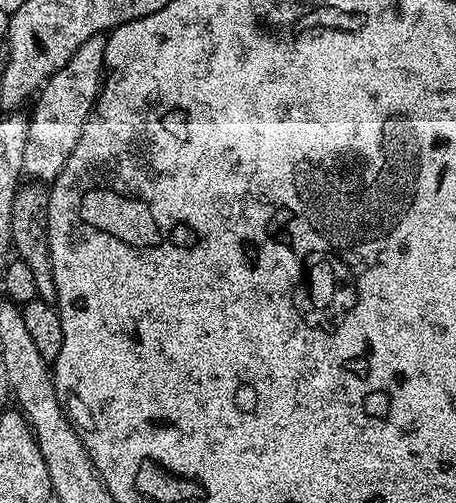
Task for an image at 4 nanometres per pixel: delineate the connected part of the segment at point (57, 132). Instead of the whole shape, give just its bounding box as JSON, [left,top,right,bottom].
[24,35,106,182]

